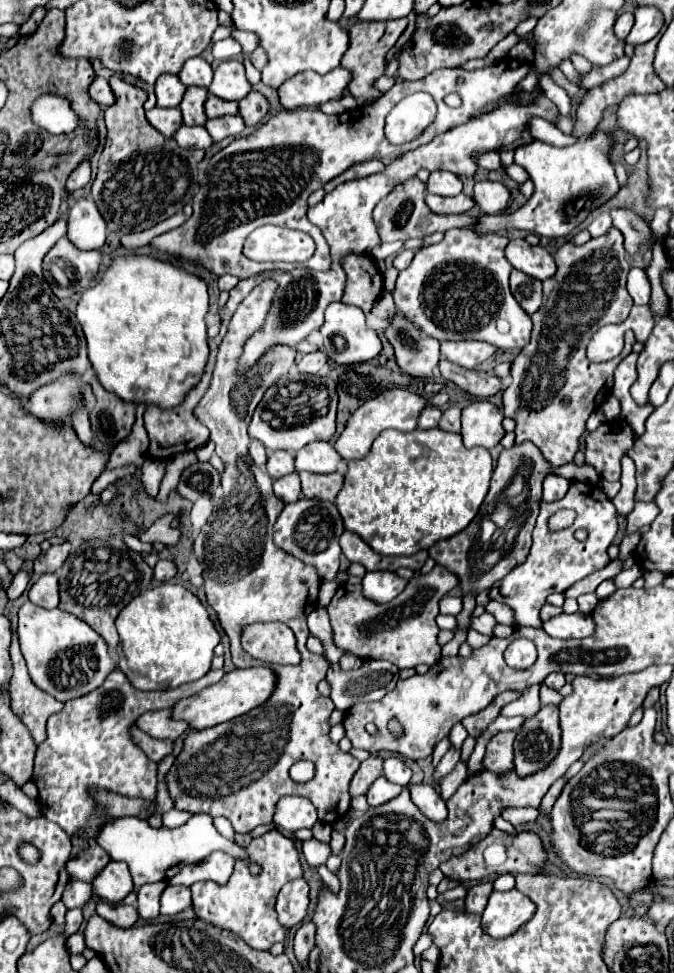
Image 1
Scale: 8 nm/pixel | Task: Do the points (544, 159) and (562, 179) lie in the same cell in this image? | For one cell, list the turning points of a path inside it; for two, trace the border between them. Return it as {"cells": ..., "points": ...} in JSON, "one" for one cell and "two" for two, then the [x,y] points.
{"cells":"one","points":[[554,166]]}

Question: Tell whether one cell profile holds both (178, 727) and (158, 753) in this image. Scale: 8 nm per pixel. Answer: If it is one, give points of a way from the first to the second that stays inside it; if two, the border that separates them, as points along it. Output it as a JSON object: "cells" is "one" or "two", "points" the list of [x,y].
{"cells":"two","points":[[136,723],[140,730],[146,732],[148,736],[152,736],[152,738],[157,738],[158,740],[173,741]]}

